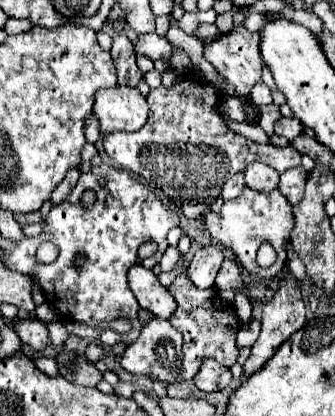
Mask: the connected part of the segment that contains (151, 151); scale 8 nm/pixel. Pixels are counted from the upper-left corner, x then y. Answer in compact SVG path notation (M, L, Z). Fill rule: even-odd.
M197 74L181 76L173 88L159 86L147 94L151 112L141 130L107 134L103 148L119 168L143 178L187 218L201 218L207 206L221 196L225 180L253 162L269 164L279 174L301 164L293 146L265 148L233 132L217 110L221 98L221 88L215 82L203 82Z

